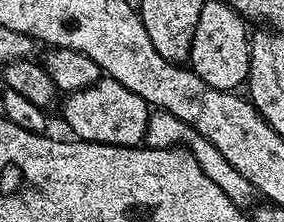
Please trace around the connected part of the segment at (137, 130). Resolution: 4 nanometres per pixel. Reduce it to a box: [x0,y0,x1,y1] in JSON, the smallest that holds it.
[63,76,152,151]

